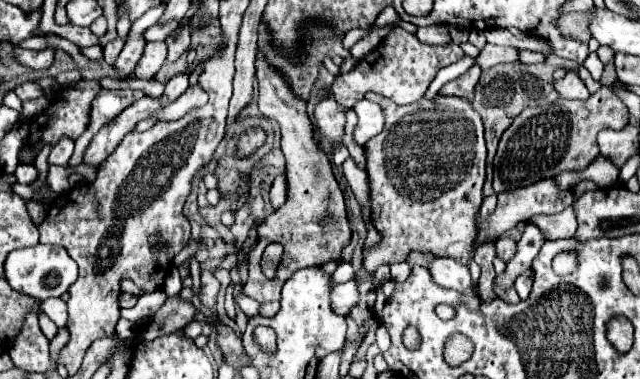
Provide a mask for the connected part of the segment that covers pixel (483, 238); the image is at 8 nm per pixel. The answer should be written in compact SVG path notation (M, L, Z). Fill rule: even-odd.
M543 179L543 181L537 181L537 183L529 185L529 187L521 187L521 189L515 189L515 191L499 193L499 201L497 201L495 211L487 219L477 215L477 245L475 247L499 239L505 231L513 229L519 223L527 223L535 215L561 213L565 207L573 205L573 201L575 201L573 191L557 189L557 183L553 183L553 179Z

